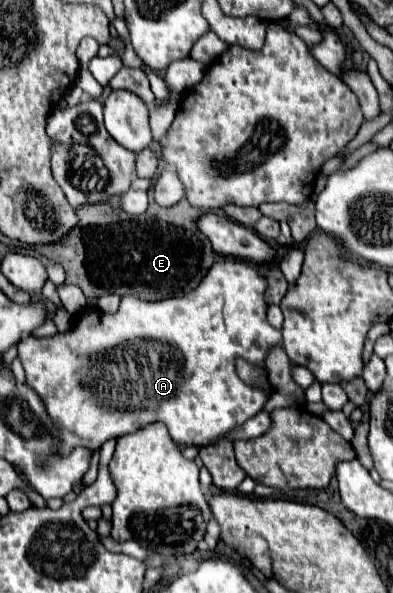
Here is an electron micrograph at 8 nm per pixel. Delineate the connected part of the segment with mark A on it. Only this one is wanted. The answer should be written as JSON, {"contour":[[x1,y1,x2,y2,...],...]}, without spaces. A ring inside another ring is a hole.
{"contour":[[221,260,211,266,203,282,191,294,145,302,123,296,117,314,103,314,97,308,85,310,75,318,77,324,51,338,27,336,17,344,19,360,27,374,27,384,43,398,49,416,61,430,61,450,87,446,101,448,109,438,137,432,151,422,163,422,173,440,181,444,209,444,231,428,261,412,267,396,247,386,235,372,235,356,265,364,267,350,281,342,281,332,267,320,263,292,267,280,253,264,243,260]]}

